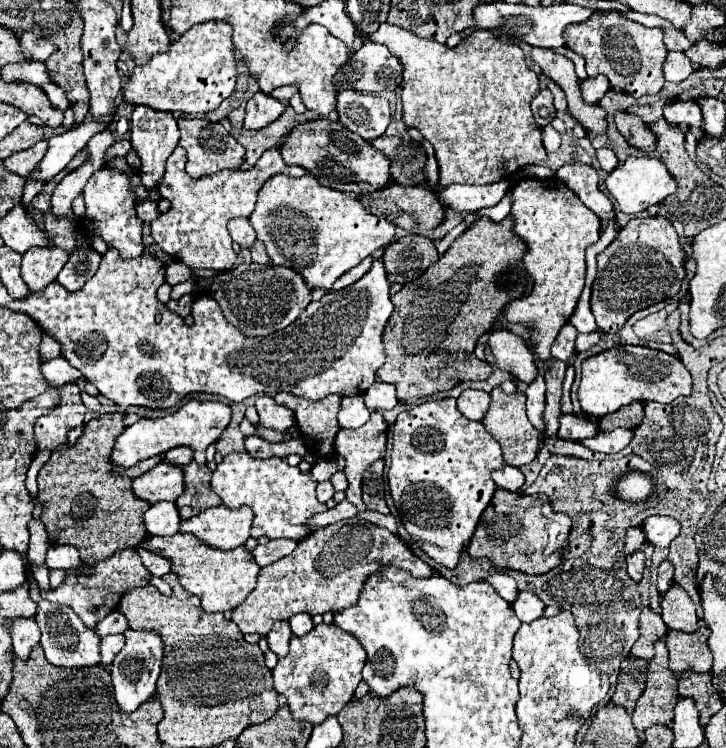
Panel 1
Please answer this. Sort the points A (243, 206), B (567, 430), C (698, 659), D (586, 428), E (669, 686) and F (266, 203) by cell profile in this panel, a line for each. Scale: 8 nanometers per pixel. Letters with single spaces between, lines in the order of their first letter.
A
B D
C
E
F

